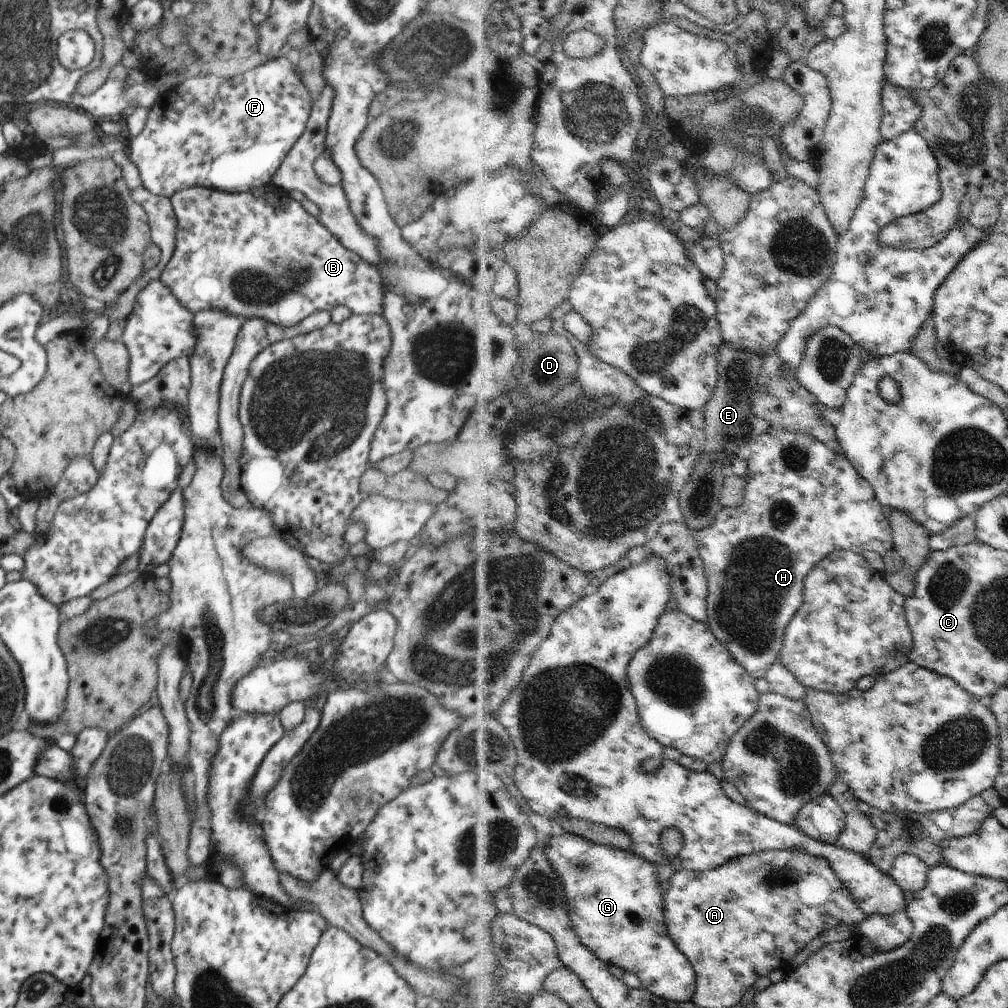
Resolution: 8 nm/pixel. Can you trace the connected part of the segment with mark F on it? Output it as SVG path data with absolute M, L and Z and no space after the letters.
M283 55L276 57L264 65L257 66L232 78L216 77L214 75L194 77L176 85L172 89L164 91L162 94L158 94L154 104L149 108L150 111L144 129L138 136L132 137L130 140L127 148L128 157L136 165L144 188L152 194L160 195L161 197L170 198L175 192L192 187L226 190L229 193L253 191L271 182L272 175L280 168L284 158L286 158L292 146L296 144L296 141L304 132L311 113L311 102L311 94L303 83L301 71L295 63L294 56Z

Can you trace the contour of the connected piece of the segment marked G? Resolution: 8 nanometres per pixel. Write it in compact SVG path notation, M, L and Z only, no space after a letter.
M563 832L547 839L547 853L552 866L559 872L567 894L567 907L576 932L583 943L608 964L616 964L636 974L644 988L671 1001L692 1002L699 988L699 974L691 958L680 950L669 930L666 893L663 891L656 863L639 855L634 849L598 844L578 834Z

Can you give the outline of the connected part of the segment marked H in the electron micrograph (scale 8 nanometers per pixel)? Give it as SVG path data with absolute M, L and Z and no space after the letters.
M771 426L768 431L762 433L751 444L747 457L750 463L750 474L747 476L749 485L744 504L739 507L725 506L717 516L715 523L699 531L696 530L695 537L709 578L709 623L715 630L720 642L723 642L756 678L762 678L780 660L787 636L787 628L804 606L807 590L806 582L807 578L811 576L811 572L827 556L839 550L854 551L863 555L874 551L884 557L885 554L894 549L894 528L884 516L884 504L879 499L876 487L867 478L864 478L864 475L856 468L855 463L846 454L837 453L828 443L811 434L795 433Z

